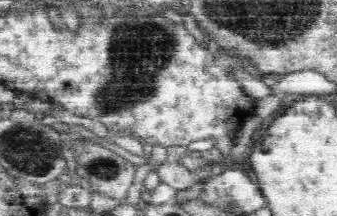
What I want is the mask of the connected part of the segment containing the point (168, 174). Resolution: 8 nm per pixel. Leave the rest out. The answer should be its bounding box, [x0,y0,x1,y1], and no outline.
[156,146,198,191]

